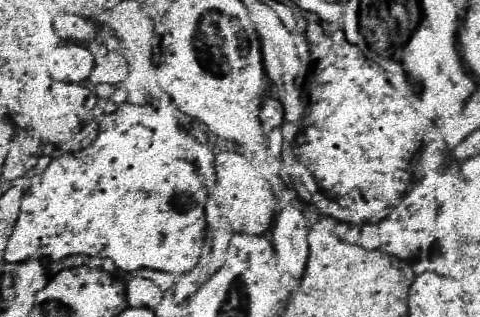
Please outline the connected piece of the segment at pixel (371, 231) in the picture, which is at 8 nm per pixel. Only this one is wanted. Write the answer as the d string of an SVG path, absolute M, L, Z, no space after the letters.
M363 223L361 225L361 239L359 239L359 245L365 247L365 249L375 249L379 247L379 237L377 237L377 227L375 223Z

